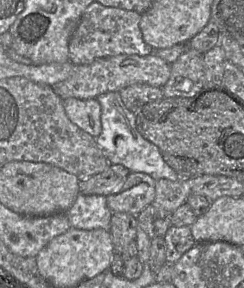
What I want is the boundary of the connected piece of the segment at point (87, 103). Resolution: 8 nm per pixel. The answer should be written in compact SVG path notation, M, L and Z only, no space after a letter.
M67 98L63 107L68 119L77 127L97 138L101 131L101 106L97 99Z

